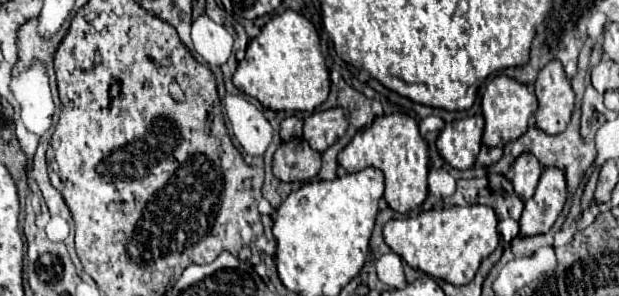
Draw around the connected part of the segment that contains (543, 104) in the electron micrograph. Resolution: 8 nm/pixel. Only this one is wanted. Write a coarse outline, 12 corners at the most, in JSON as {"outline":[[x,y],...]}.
{"outline":[[559,59],[535,81],[537,127],[561,133],[575,91]]}

